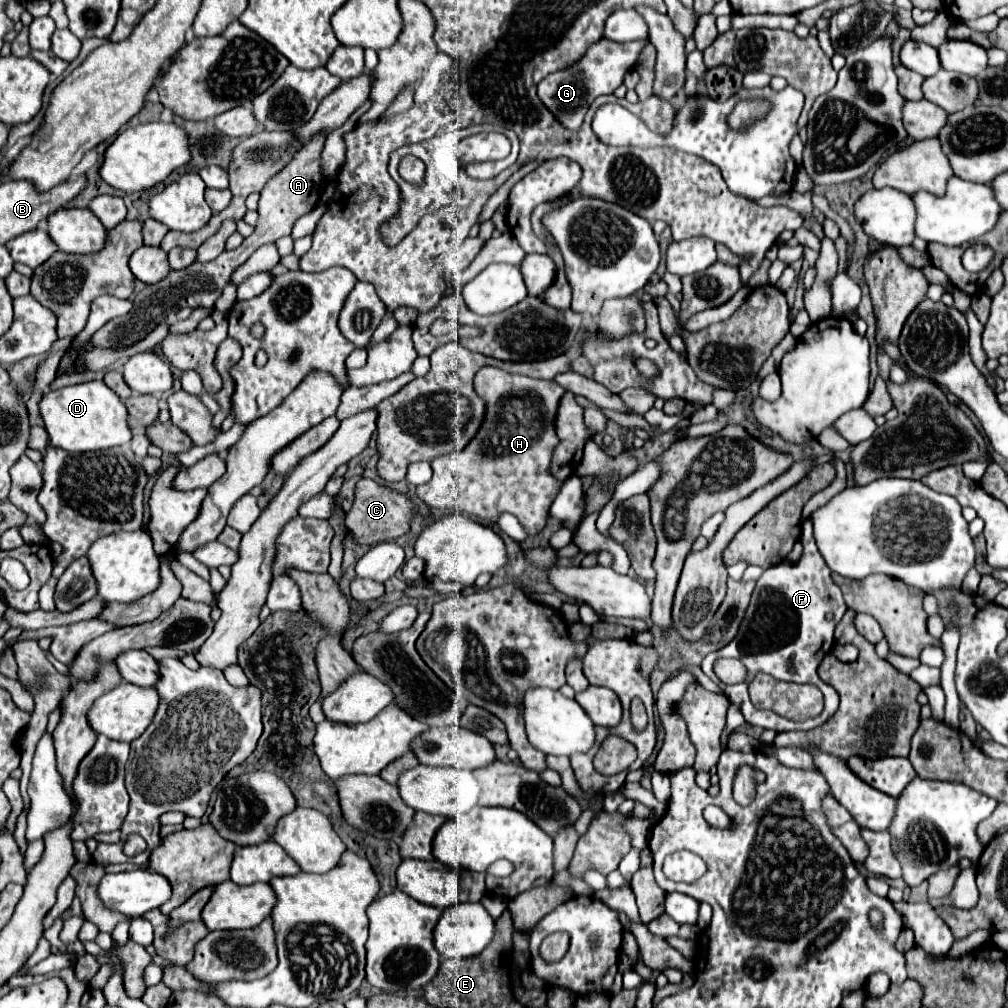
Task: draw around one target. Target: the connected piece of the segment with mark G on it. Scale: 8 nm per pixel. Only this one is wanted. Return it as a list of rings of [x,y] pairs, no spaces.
[[[604,38],[604,40],[596,42],[594,48],[588,48],[582,62],[562,70],[562,72],[550,74],[538,84],[540,100],[566,128],[580,128],[582,118],[584,118],[588,106],[594,102],[594,98],[600,94],[612,94],[622,84],[624,74],[634,66],[636,56],[640,54],[640,48],[644,44],[646,44],[646,40],[618,44],[618,42]]]

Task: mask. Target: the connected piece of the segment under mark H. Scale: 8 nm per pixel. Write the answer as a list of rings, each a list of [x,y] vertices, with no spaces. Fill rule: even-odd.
[[[482,368],[474,384],[486,400],[486,418],[480,432],[462,452],[432,460],[432,480],[418,486],[416,494],[430,508],[458,510],[486,522],[496,522],[500,512],[510,512],[534,536],[546,526],[548,508],[562,484],[548,474],[548,466],[558,442],[554,416],[564,388],[554,380],[514,376],[498,368]]]

